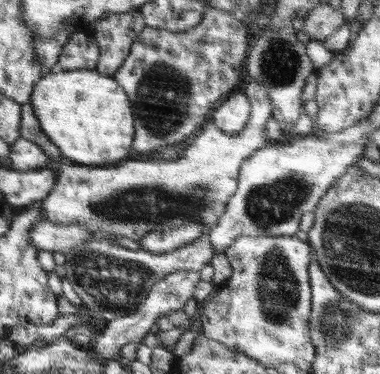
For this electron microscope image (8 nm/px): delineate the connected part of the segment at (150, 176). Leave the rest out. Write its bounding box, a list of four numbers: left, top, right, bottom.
[21,83,274,241]

